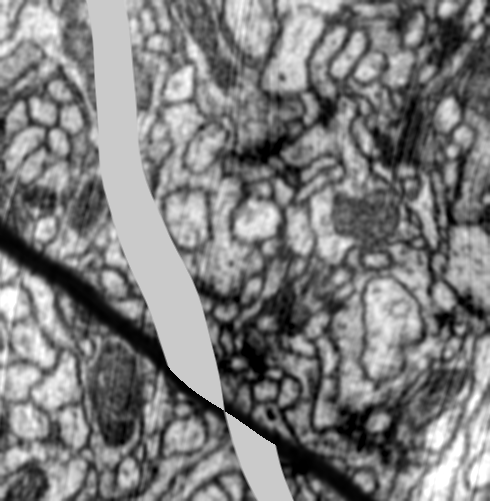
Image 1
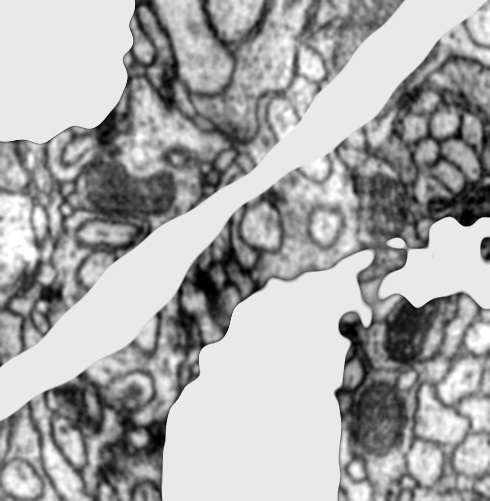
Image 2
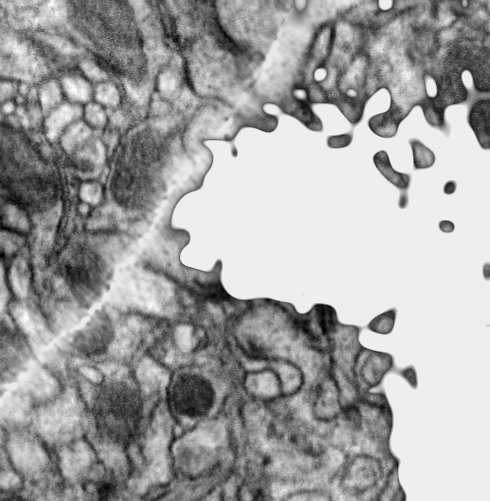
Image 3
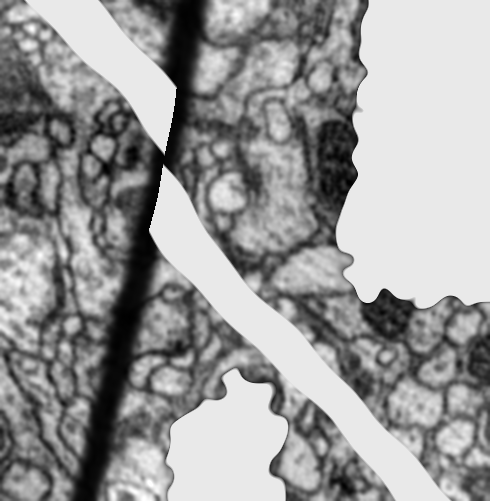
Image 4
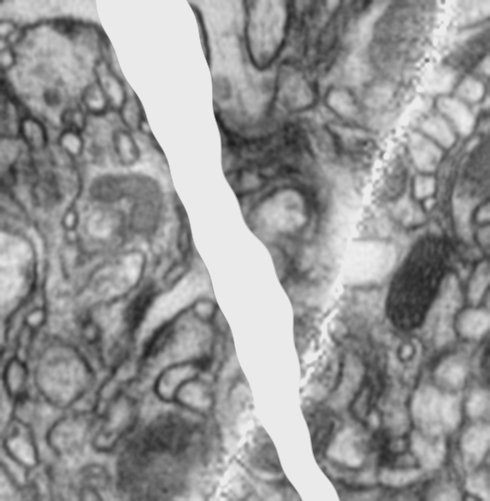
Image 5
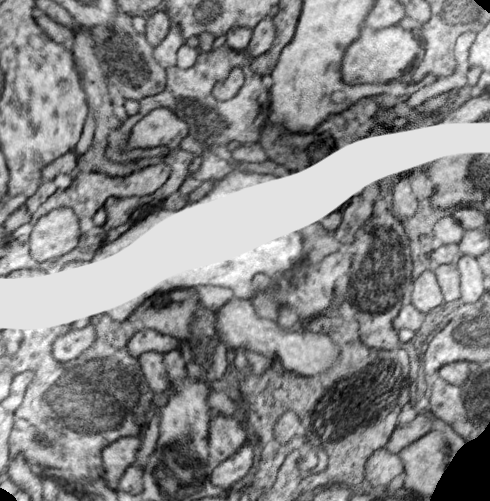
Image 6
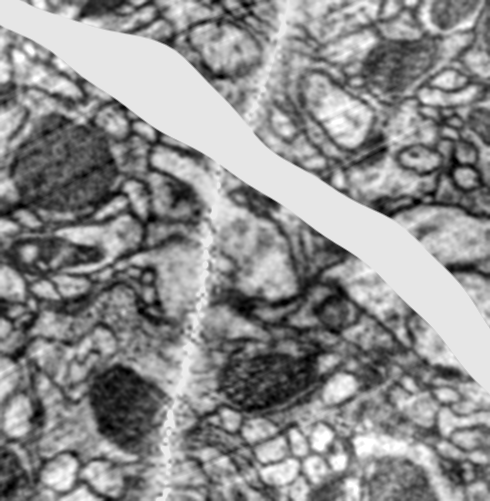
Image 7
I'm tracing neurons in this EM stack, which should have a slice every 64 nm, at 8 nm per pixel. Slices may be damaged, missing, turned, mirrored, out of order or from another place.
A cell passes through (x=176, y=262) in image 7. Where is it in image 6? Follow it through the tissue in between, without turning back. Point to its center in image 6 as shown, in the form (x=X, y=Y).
(x=237, y=324)

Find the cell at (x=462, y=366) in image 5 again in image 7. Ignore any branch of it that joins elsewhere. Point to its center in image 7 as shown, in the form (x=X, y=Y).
(x=18, y=417)

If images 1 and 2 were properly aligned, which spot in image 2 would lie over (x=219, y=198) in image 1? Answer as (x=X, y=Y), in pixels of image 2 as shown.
(x=295, y=202)

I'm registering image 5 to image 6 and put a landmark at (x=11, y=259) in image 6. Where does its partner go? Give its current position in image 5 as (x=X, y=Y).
(x=38, y=419)

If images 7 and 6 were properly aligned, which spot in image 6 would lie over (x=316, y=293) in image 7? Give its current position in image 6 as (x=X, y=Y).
(x=297, y=161)

